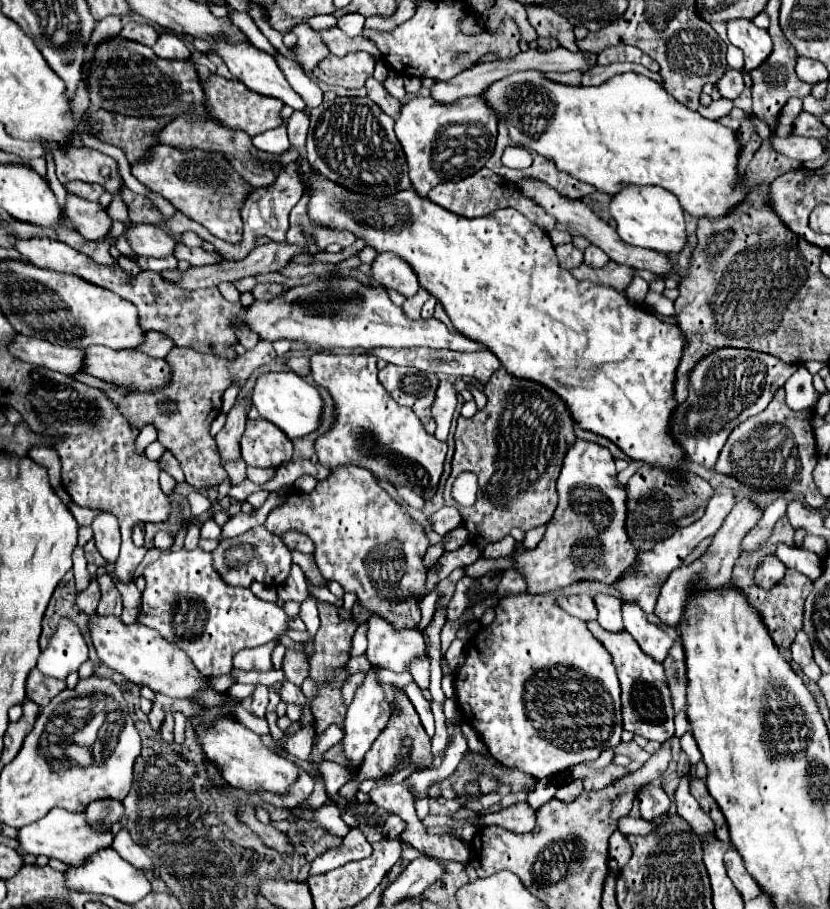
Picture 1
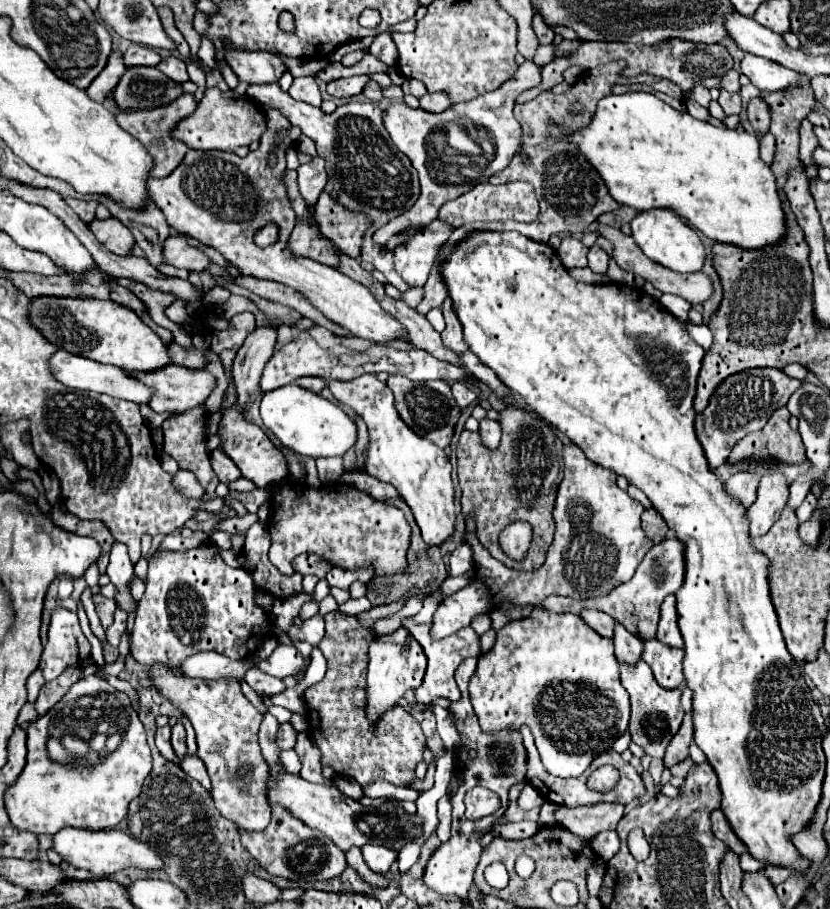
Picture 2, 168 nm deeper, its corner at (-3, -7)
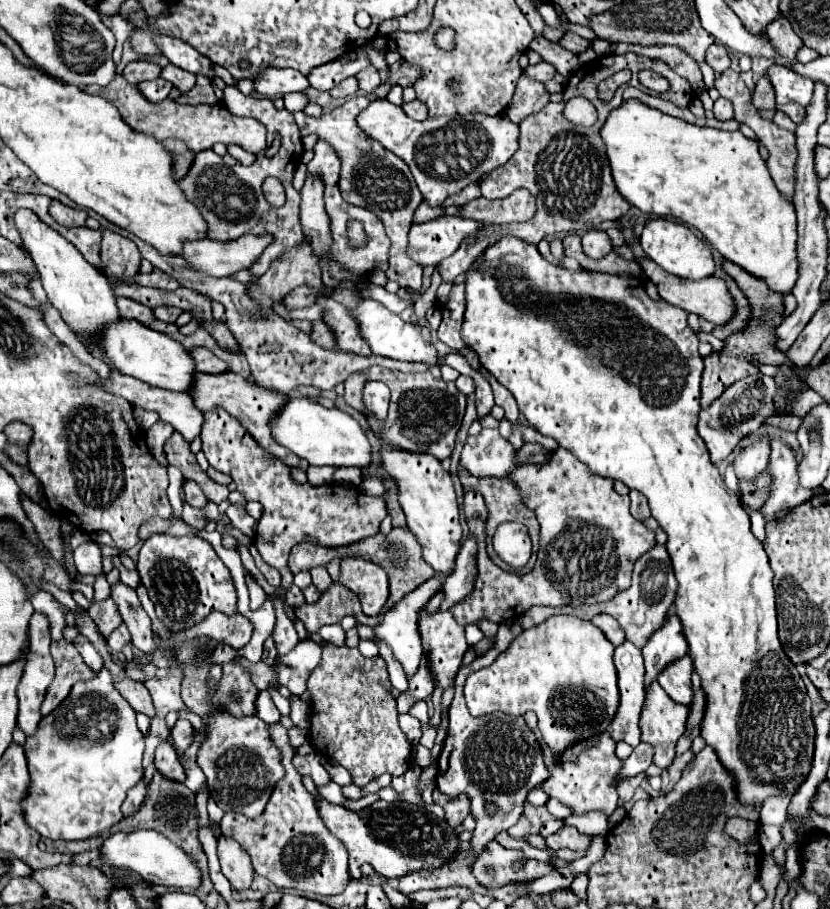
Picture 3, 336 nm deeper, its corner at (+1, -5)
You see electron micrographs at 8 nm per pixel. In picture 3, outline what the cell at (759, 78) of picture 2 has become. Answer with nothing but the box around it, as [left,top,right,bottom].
[768,65,814,105]

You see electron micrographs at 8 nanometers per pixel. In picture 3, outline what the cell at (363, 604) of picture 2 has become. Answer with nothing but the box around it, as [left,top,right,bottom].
[374,573,442,675]

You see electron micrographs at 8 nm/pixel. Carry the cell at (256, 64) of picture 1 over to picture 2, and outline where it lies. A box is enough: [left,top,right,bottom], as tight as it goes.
[246,83,420,291]

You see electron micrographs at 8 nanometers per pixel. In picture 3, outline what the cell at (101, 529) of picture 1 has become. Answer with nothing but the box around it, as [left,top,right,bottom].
[112,583,156,657]

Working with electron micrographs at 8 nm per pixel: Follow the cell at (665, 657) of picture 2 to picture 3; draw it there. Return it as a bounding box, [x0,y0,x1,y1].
[658,657,694,707]

